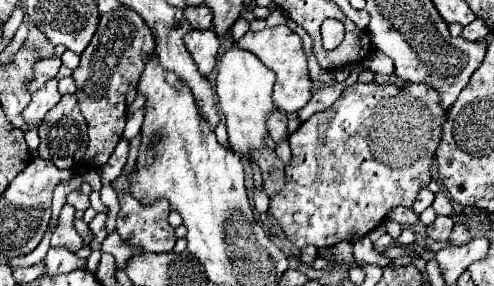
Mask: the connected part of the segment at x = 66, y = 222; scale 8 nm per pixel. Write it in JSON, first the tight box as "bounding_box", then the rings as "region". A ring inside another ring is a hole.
{"bounding_box":[52,205,82,253],"region":[[[64,205],[60,219],[58,219],[58,227],[52,233],[52,247],[64,247],[72,253],[76,253],[82,247],[82,237],[76,233],[74,229],[74,207],[72,205]]]}

